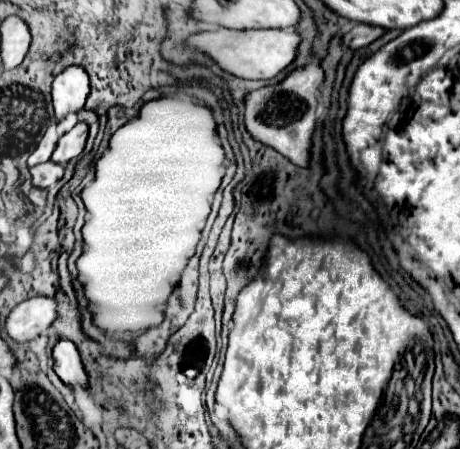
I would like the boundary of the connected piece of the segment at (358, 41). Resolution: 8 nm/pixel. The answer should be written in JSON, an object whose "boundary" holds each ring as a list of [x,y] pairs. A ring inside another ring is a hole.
{"boundary":[[[354,25],[352,31],[348,31],[342,37],[342,45],[350,49],[360,49],[364,45],[370,45],[374,39],[378,39],[384,31],[380,27],[366,27],[366,25]]]}

